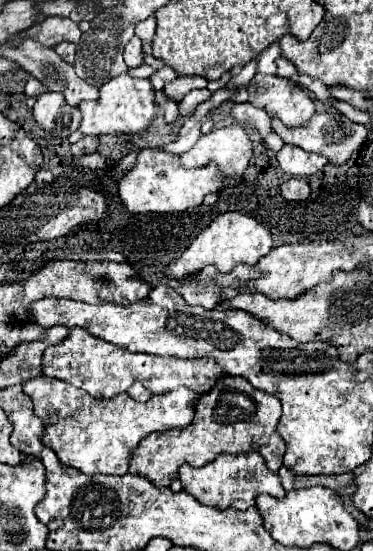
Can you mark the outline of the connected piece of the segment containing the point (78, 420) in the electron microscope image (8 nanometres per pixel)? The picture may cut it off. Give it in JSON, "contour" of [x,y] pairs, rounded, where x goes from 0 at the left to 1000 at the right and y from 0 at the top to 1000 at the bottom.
{"contour":[[[99,682],[62,693],[62,711],[88,726],[88,751],[121,766],[115,806],[142,813],[158,838],[190,846],[223,860],[340,860],[346,824],[367,813],[373,799],[410,784],[442,784],[458,777],[496,777],[523,755],[517,733],[539,715],[501,704],[480,704],[432,719],[410,719],[405,730],[373,733],[340,715],[314,715],[292,726],[249,722],[217,704],[201,704],[169,690],[137,690]]]}

